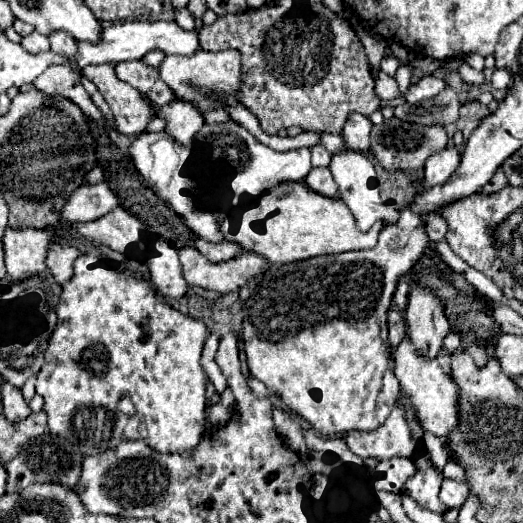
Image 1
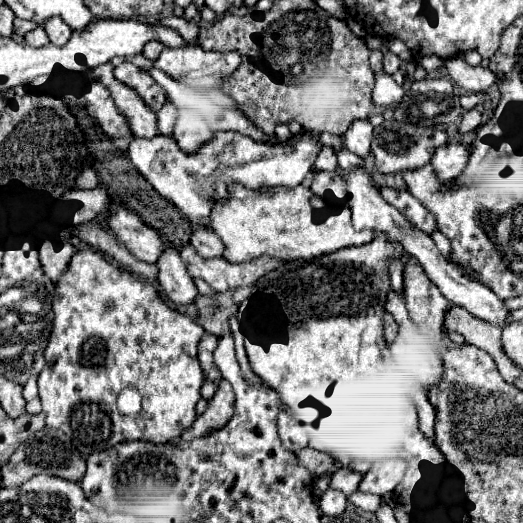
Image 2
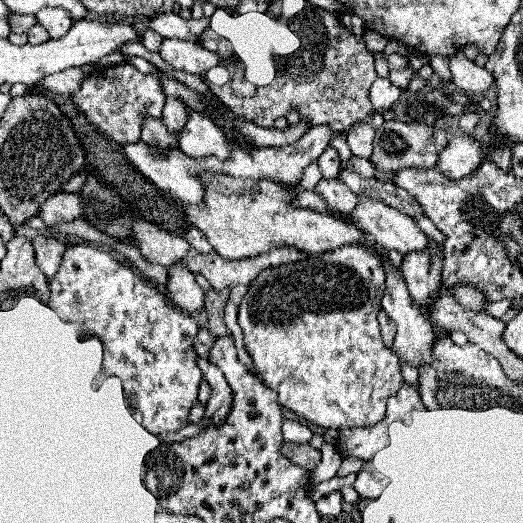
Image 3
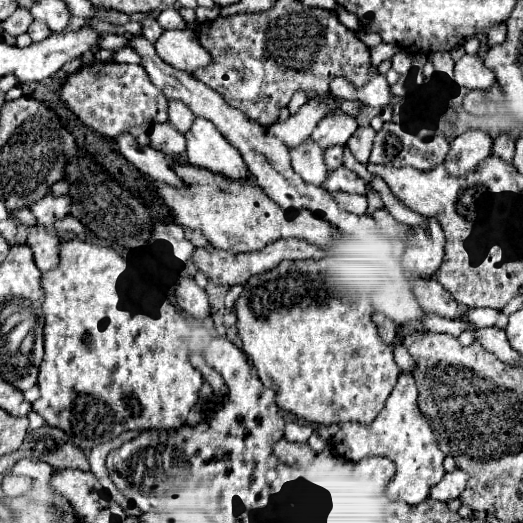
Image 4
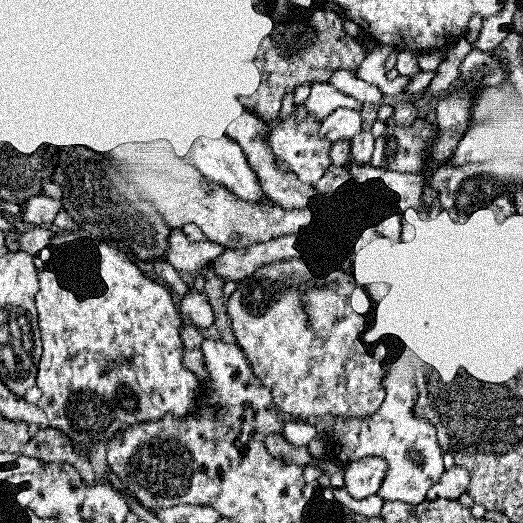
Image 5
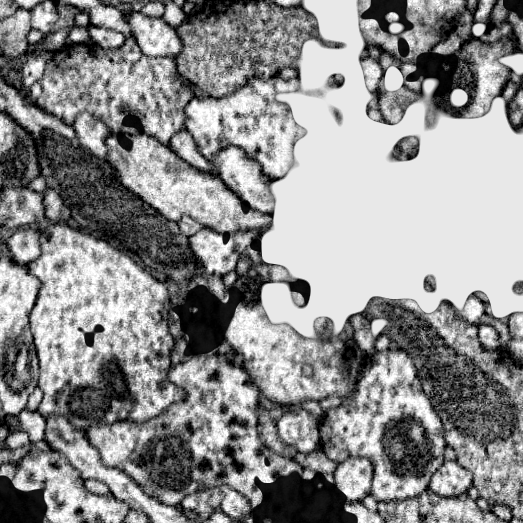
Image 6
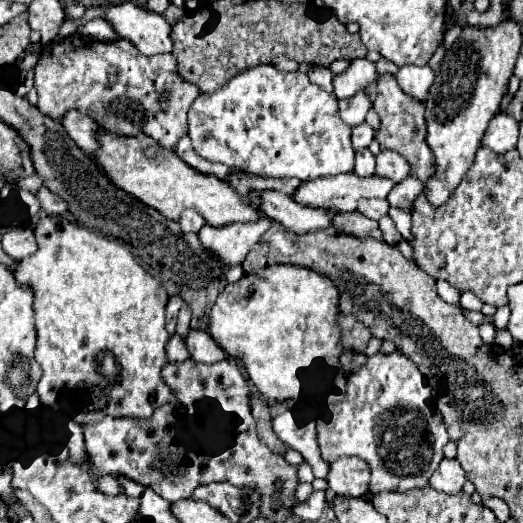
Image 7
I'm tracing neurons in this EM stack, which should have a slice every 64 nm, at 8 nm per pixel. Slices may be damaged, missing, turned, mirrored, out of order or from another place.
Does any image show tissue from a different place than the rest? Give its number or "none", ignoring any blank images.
none

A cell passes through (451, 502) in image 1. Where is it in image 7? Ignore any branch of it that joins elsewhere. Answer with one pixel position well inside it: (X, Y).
(450, 477)

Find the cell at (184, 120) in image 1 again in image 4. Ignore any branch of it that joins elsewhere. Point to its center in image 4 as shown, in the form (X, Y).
(207, 148)

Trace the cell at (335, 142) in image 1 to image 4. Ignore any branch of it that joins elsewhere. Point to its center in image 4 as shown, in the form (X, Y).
(403, 215)

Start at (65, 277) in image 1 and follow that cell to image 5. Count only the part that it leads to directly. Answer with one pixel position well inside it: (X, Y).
(36, 242)

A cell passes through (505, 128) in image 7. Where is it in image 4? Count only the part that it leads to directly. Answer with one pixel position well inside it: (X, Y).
(469, 150)

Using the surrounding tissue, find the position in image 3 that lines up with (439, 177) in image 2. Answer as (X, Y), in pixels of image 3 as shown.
(439, 177)

